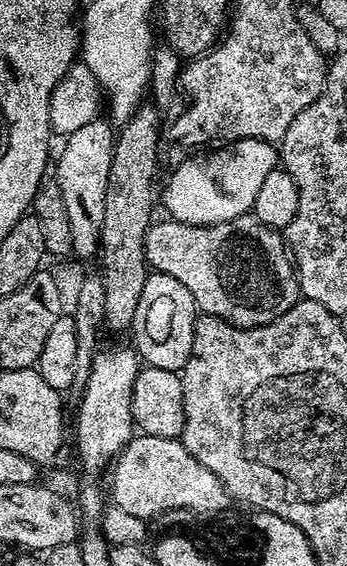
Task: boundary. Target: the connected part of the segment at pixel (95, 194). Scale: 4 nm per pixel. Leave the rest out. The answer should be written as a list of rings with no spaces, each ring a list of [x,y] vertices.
[[[97,116],[74,134],[65,137],[63,148],[54,162],[54,183],[62,192],[62,200],[69,219],[73,255],[92,259],[99,253],[103,215],[105,214],[106,185],[113,161],[112,147],[115,144],[113,125]]]

